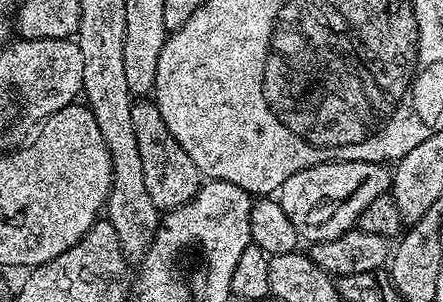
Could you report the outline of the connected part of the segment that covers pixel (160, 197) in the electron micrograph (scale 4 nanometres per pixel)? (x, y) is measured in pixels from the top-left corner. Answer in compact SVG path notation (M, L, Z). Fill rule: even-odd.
M138 98L132 103L132 126L136 130L136 146L140 150L140 163L144 165L144 186L159 210L179 208L187 204L204 183L196 162L188 158L184 146L172 138L172 130L164 126L164 118L153 99Z

